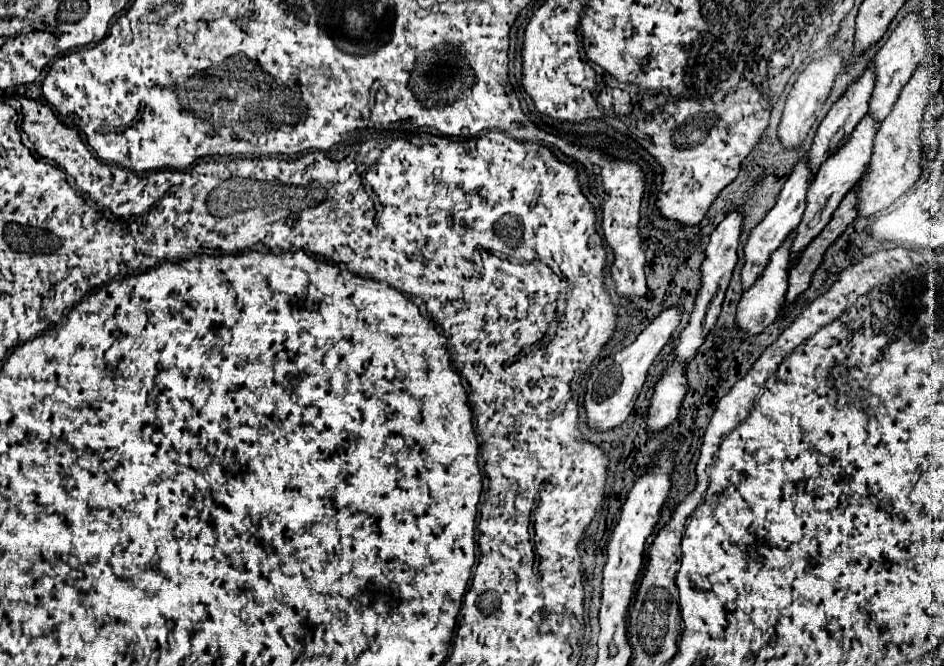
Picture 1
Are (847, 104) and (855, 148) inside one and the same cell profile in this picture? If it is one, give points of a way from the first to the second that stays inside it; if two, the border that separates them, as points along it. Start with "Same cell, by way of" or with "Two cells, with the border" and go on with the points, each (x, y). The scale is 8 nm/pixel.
Two cells, with the border (816, 173), (829, 156), (834, 155), (839, 148), (843, 147), (843, 144), (846, 144), (849, 136), (855, 131), (857, 124), (868, 113)

